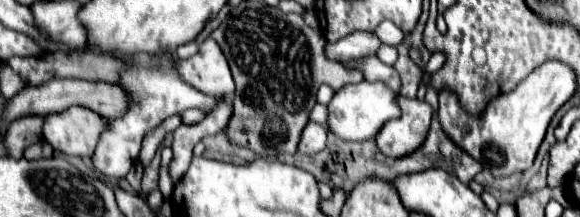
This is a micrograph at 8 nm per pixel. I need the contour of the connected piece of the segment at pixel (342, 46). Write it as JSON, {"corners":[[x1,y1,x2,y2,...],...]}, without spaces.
{"corners":[[352,33,338,43,328,43,326,45,326,57,338,59,338,61,350,61,366,55,374,55,376,49,380,47,380,39,374,33]]}

